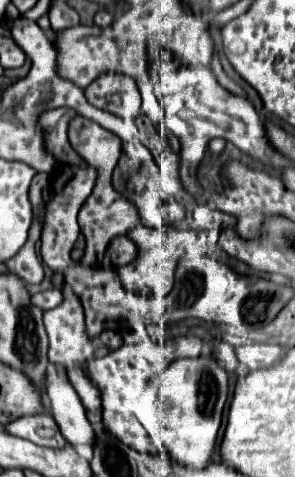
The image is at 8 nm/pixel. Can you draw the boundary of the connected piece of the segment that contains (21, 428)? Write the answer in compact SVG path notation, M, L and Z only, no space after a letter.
M49 414L17 418L11 424L7 424L5 430L13 436L31 440L33 444L45 446L45 448L63 448L67 444L63 434L59 432L59 426L55 424L53 416L49 416Z

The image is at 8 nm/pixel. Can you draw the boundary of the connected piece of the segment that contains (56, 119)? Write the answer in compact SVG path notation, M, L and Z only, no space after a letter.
M55 108L43 114L41 126L43 134L47 140L47 148L59 162L69 162L69 164L79 164L79 154L71 148L67 140L67 128L69 122L77 116L75 110L71 108Z

